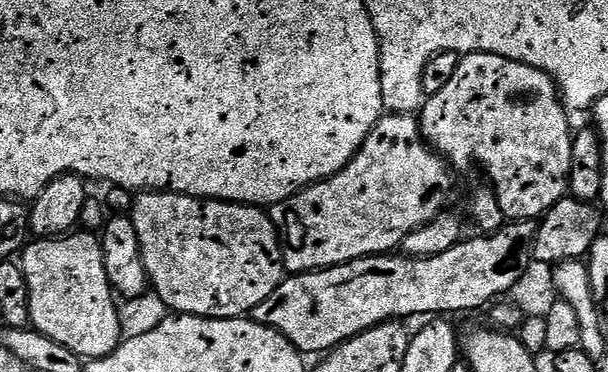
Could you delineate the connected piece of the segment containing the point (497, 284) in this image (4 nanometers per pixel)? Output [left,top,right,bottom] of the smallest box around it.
[250,221,537,353]

